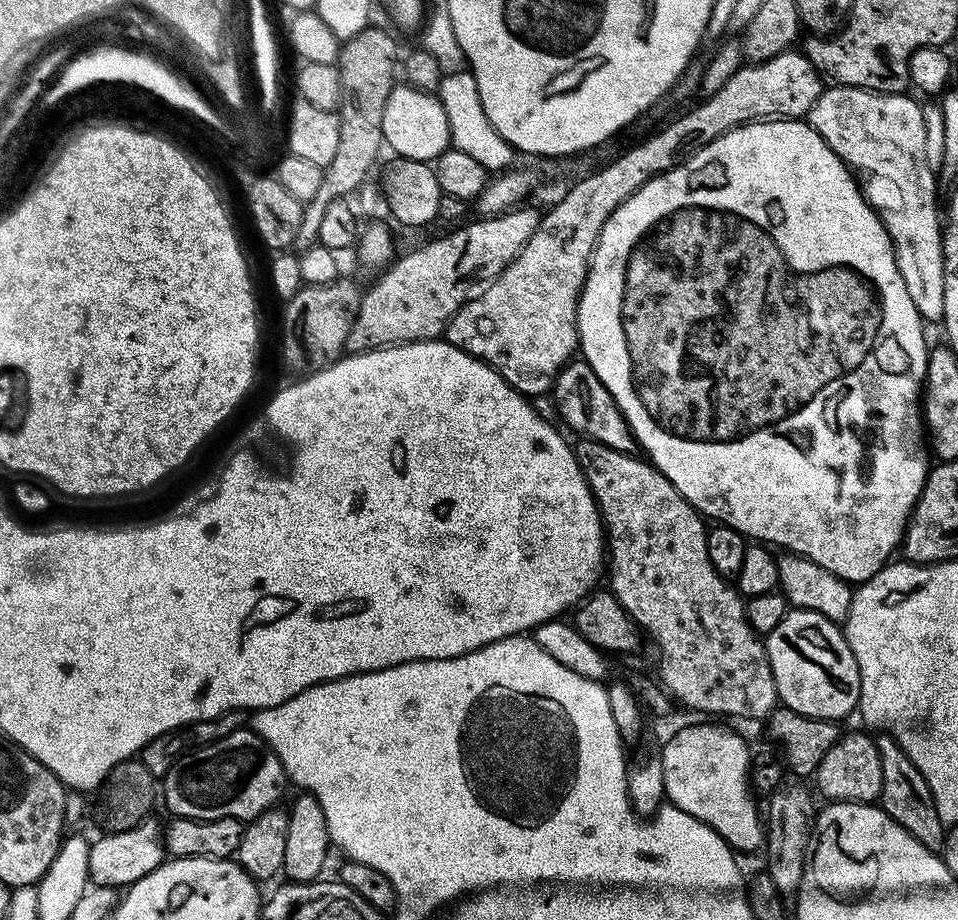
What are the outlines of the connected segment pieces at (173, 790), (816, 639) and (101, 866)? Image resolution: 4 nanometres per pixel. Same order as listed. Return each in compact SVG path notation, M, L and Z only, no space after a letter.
M242 726L226 738L207 744L181 756L176 765L162 777L164 784L164 804L172 816L185 816L195 820L213 820L214 818L238 818L242 821L257 820L269 808L277 807L280 791L286 785L284 767L274 754L272 747L251 727Z
M805 608L789 610L782 618L782 622L778 622L778 626L774 626L774 630L767 633L766 647L770 670L776 683L776 694L783 707L810 718L837 722L843 721L843 716L848 716L851 712L853 715L857 711L860 702L860 671L841 625Z
M145 818L133 828L121 832L109 831L91 841L89 846L89 881L95 887L108 887L124 890L137 884L146 874L165 863L166 849L162 824L153 818Z

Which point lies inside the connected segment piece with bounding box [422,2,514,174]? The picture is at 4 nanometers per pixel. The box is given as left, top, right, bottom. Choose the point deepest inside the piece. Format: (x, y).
(470, 130)

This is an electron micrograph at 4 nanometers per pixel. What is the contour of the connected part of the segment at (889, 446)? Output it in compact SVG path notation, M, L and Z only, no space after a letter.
M773 118L732 128L726 135L720 136L702 150L689 156L683 164L677 164L669 172L664 172L653 180L647 180L634 195L626 198L626 202L622 202L622 206L614 210L606 226L602 226L596 243L596 251L593 252L588 265L588 277L580 295L580 305L576 311L576 329L580 332L578 348L583 359L593 368L594 374L613 396L614 402L619 406L629 424L629 430L632 431L637 445L642 452L644 448L643 455L694 505L697 512L703 514L709 521L719 522L738 530L749 541L763 542L777 549L784 548L780 550L787 550L797 556L810 558L810 562L818 562L818 566L830 570L830 574L838 574L838 578L848 581L853 586L859 586L865 580L874 578L874 574L882 571L884 565L893 559L892 551L895 548L897 551L901 547L904 531L908 529L908 519L912 516L912 508L922 494L924 479L928 477L930 461L924 457L926 429L922 423L920 401L922 389L925 387L930 349L928 344L924 345L924 328L926 329L925 321L920 319L918 310L914 310L914 298L910 298L910 293L906 290L906 282L902 282L902 274L898 270L896 261L896 251L886 226L880 220L880 215L868 204L857 177L853 175L848 165L838 158L838 154L834 154L834 150L830 150L828 143L813 130L811 124L800 118L795 120Z

